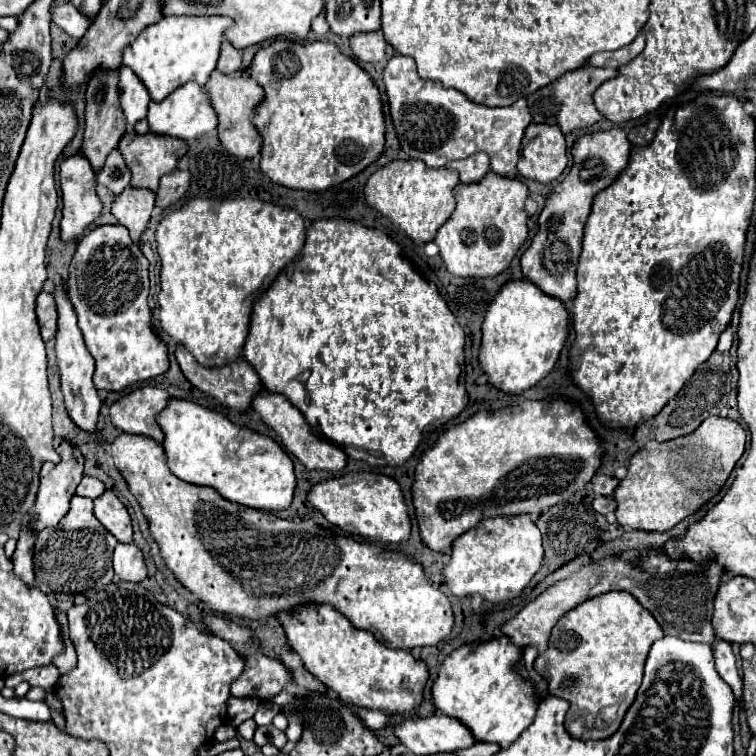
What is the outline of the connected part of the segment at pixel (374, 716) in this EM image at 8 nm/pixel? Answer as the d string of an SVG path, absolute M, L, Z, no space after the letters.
M357 710L359 718L363 720L363 724L371 730L385 730L389 724L389 716L385 716L383 712L369 712L369 710Z

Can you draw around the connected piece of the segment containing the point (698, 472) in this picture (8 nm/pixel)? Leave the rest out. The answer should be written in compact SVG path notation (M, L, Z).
M711 416L699 428L671 442L649 440L633 458L627 476L619 482L613 498L617 502L617 522L633 530L665 532L683 518L695 514L703 504L719 494L731 470L745 450L745 430L729 418Z

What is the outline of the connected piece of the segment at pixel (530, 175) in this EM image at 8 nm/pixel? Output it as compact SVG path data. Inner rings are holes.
M529 124L521 144L517 172L527 180L549 184L567 168L567 144L559 126Z

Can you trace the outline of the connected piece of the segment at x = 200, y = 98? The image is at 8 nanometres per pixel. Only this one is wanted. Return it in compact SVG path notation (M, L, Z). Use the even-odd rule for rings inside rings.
M187 82L185 86L177 88L173 94L169 94L163 102L151 102L149 112L147 112L147 122L149 130L159 136L173 136L181 140L193 140L201 134L211 132L217 126L217 116L215 110L209 104L207 94L203 88L195 82Z

